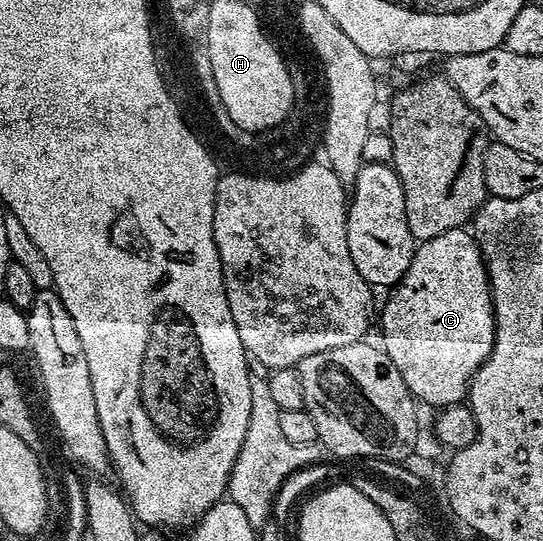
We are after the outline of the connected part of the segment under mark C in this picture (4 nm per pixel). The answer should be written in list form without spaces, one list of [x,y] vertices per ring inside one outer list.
[[[467,227],[446,230],[436,238],[417,243],[410,270],[387,293],[388,301],[378,312],[378,328],[384,335],[385,354],[398,366],[402,382],[412,391],[421,405],[433,404],[433,409],[459,404],[468,395],[474,374],[492,353],[496,337],[496,319],[492,305],[492,287],[488,281],[488,267],[480,252],[475,235]]]

